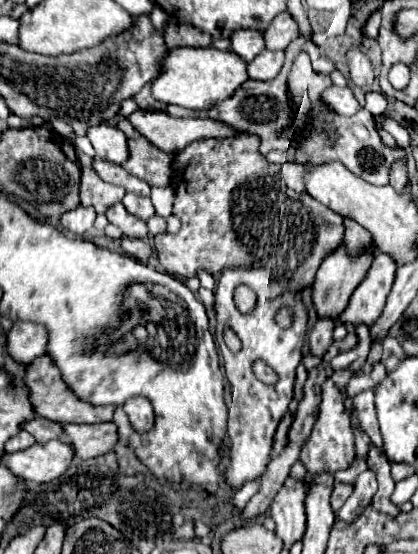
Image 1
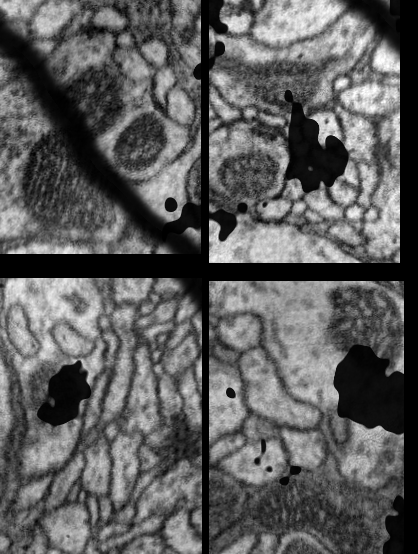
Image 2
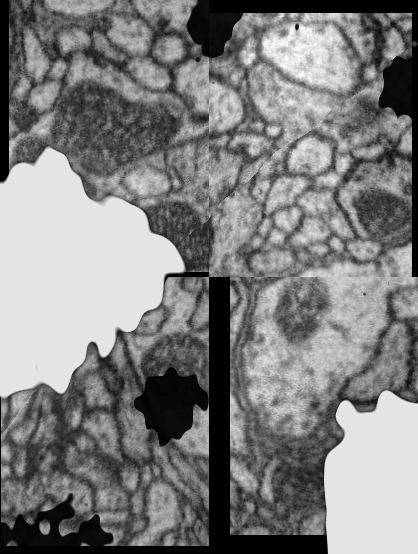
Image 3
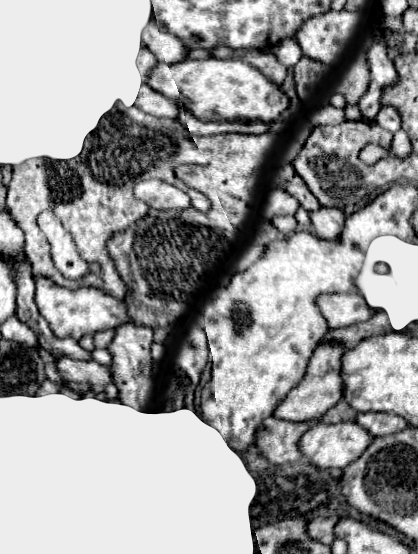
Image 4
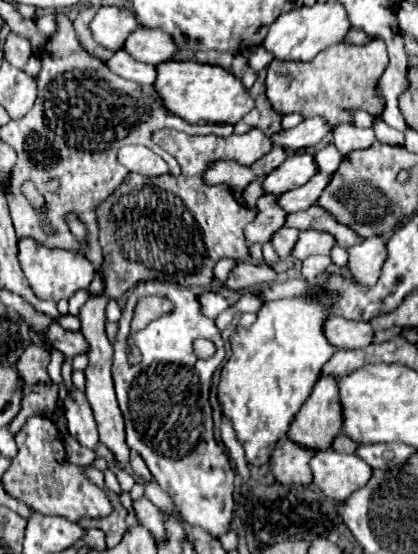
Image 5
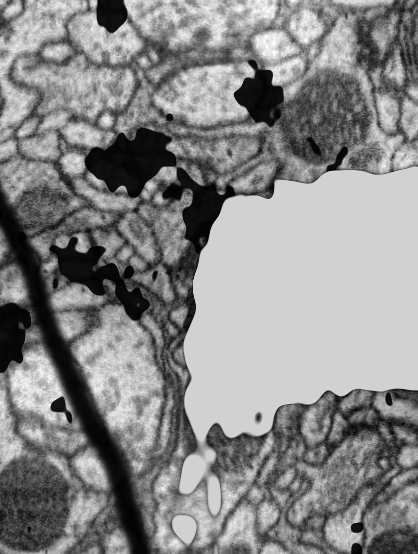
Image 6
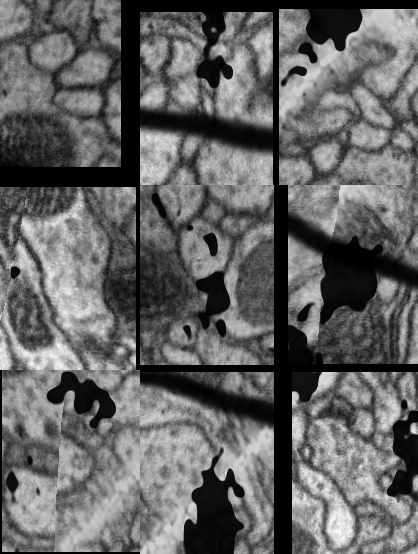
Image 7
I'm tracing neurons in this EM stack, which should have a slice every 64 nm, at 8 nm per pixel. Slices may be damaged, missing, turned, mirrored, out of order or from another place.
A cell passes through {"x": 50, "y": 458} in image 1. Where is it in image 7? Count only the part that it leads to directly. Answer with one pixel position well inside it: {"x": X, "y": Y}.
{"x": 204, "y": 252}

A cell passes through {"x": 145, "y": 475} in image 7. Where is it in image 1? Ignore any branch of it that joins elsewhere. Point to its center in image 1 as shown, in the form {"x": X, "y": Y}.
{"x": 367, "y": 302}

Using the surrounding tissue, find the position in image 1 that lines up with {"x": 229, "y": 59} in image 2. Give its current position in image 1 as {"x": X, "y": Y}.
{"x": 13, "y": 63}

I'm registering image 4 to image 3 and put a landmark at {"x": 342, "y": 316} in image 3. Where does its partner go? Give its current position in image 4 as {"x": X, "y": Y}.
{"x": 282, "y": 327}

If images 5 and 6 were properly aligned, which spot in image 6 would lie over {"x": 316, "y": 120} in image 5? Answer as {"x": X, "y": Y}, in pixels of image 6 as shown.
{"x": 83, "y": 125}

